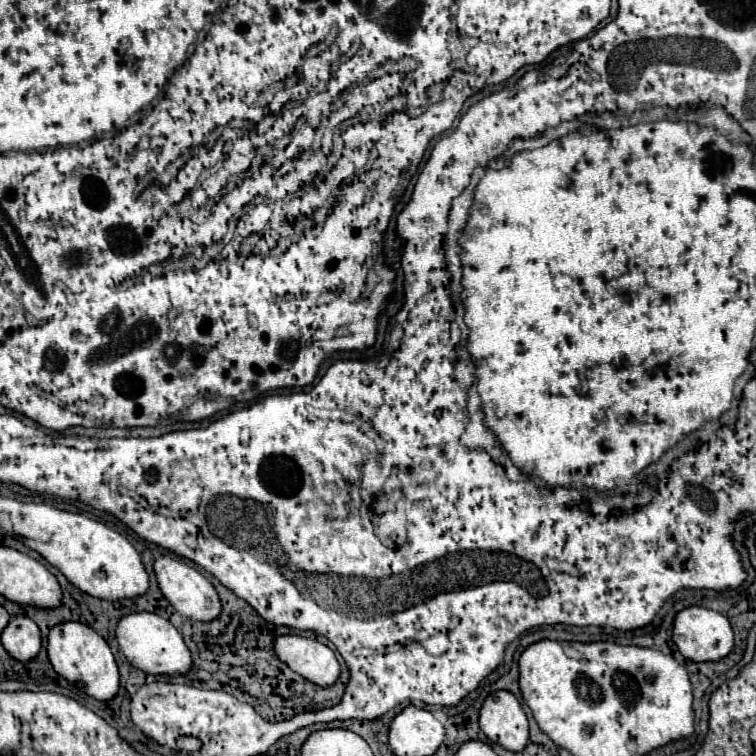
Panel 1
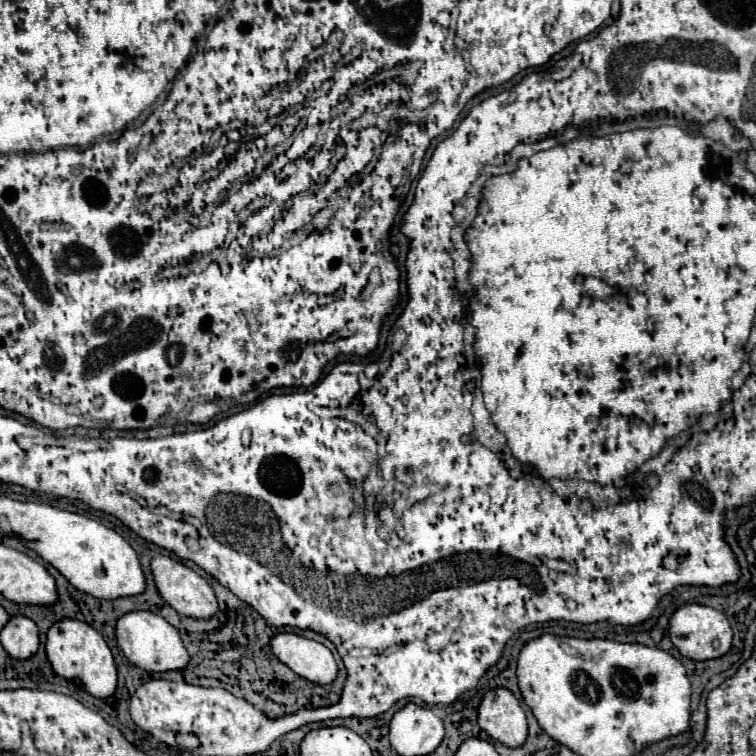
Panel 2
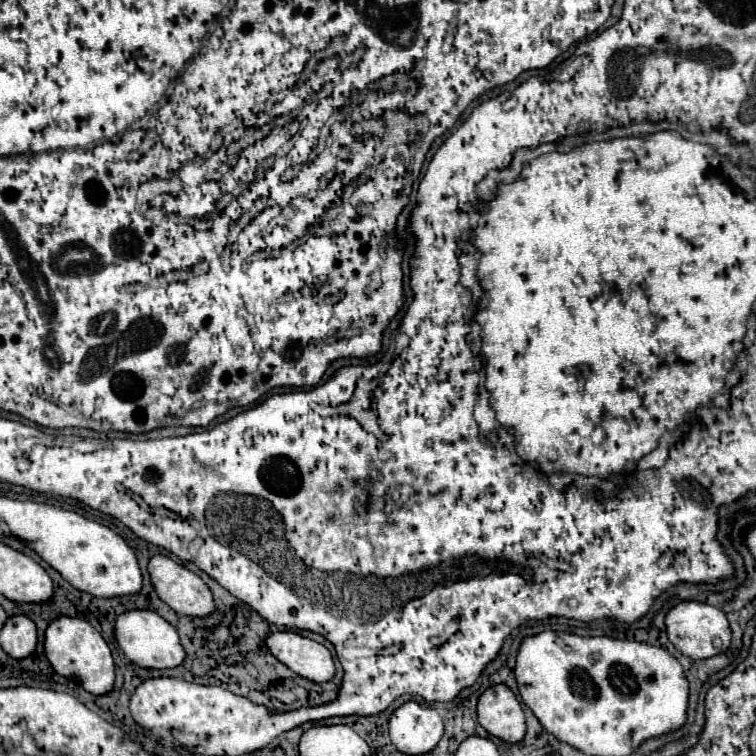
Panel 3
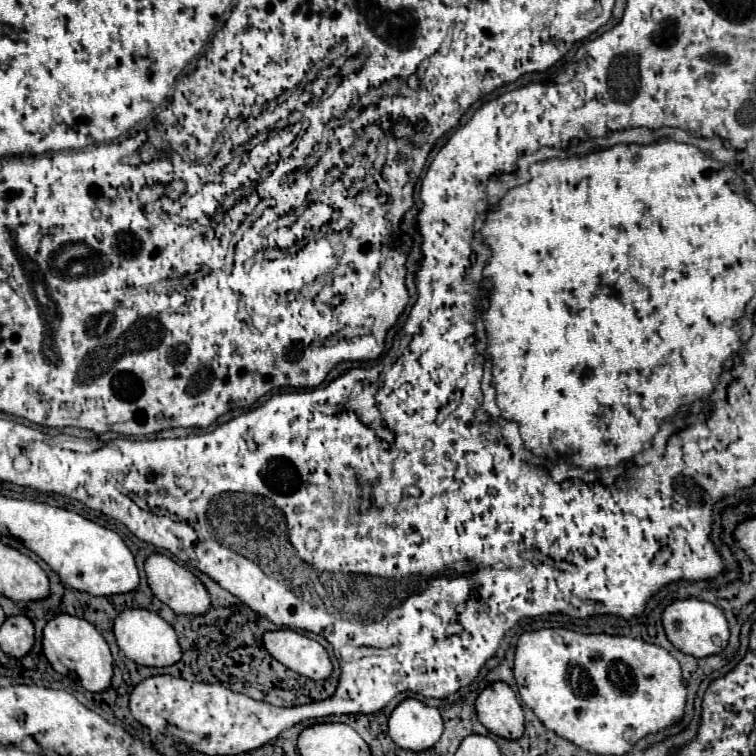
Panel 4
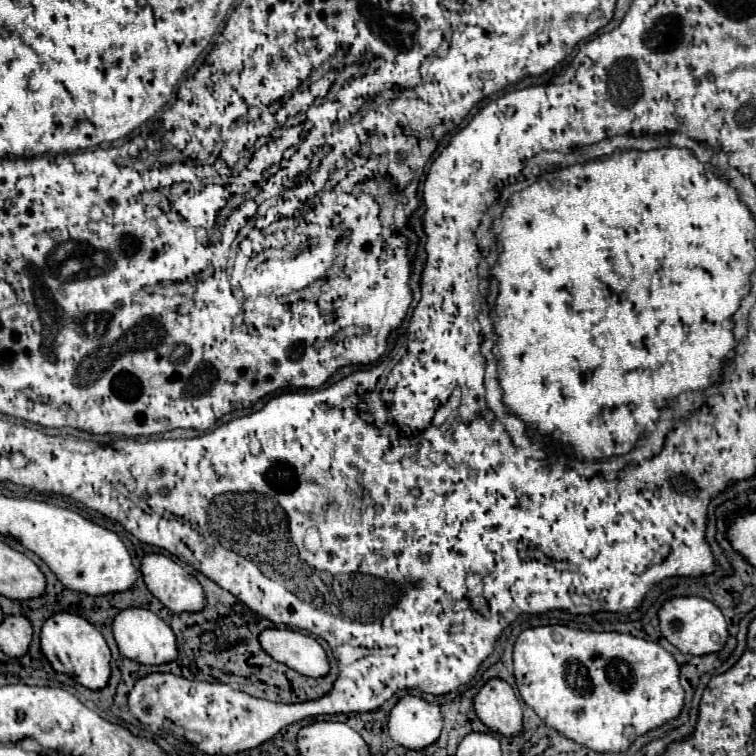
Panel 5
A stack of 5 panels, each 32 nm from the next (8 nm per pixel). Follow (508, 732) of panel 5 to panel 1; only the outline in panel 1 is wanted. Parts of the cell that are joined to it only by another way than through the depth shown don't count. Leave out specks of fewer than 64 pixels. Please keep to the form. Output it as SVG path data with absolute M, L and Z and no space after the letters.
M508 690L488 694L480 708L478 722L482 732L506 750L518 752L528 742L526 714L516 696Z

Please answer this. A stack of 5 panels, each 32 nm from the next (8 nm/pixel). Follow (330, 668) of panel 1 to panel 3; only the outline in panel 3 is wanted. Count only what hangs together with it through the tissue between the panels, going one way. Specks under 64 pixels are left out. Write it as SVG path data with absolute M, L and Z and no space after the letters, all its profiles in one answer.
M272 632L266 636L266 646L274 658L312 682L328 682L334 676L336 668L328 648L302 634Z

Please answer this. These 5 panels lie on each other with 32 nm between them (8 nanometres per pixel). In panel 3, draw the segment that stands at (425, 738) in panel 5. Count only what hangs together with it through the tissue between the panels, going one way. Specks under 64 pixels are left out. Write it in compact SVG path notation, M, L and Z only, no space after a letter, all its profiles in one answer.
M414 700L404 702L390 718L390 740L406 754L430 752L440 742L442 734L444 726L440 714Z

